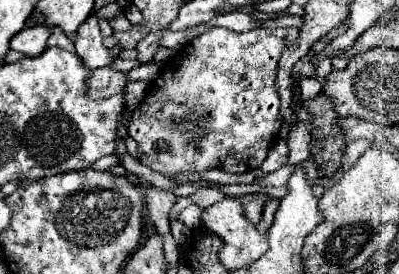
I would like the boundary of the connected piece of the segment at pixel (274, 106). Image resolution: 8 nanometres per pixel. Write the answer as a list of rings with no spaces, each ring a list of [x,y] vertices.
[[[215,27],[195,37],[179,53],[167,59],[159,77],[151,83],[145,99],[129,121],[129,135],[139,145],[141,163],[165,177],[213,167],[231,173],[245,173],[261,167],[281,129],[279,95],[275,89],[277,61],[283,49],[295,45],[297,39],[297,27],[261,27],[247,33]]]

